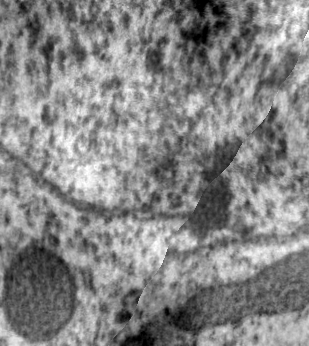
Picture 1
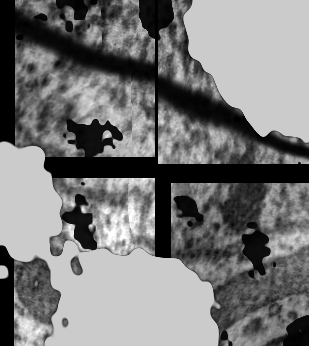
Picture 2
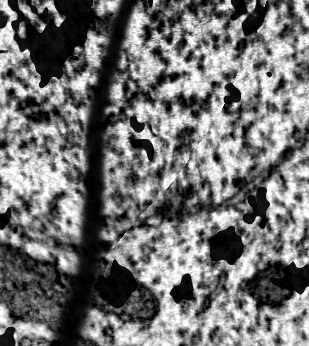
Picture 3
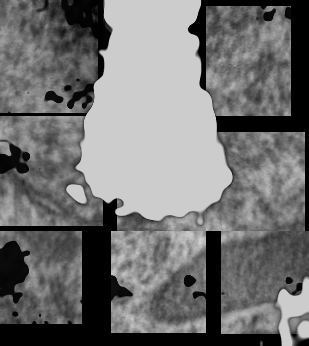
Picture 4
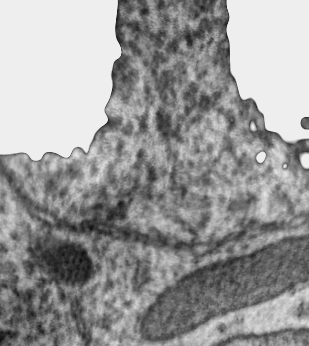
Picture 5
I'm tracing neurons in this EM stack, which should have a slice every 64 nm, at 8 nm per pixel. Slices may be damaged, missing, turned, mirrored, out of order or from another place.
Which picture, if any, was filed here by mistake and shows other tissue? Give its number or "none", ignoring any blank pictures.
none

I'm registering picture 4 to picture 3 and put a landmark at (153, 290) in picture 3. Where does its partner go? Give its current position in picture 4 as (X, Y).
(152, 289)

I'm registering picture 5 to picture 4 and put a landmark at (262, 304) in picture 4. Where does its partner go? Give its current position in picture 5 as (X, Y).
(238, 309)

